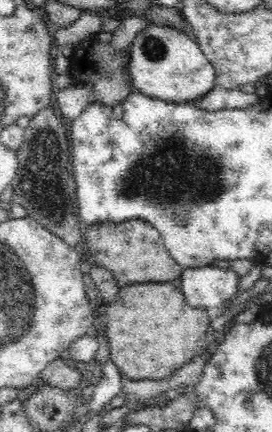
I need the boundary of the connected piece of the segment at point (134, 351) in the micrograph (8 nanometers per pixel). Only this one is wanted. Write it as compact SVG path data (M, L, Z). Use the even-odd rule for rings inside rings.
M144 282L123 287L104 317L110 358L122 377L131 380L168 378L197 355L197 349L212 332L207 310L187 305L183 293L169 283Z

